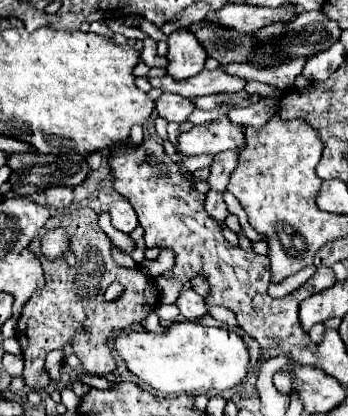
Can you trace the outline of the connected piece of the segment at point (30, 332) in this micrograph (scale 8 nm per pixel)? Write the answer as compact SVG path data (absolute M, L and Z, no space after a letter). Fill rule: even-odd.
M78 208L64 214L52 216L46 230L64 228L70 234L72 252L76 256L76 266L70 268L64 260L48 262L40 254L40 237L35 238L29 245L31 251L40 260L44 268L46 286L24 304L22 316L16 326L16 338L22 346L24 356L24 382L32 390L42 390L50 376L44 372L44 358L50 350L64 348L66 342L74 338L74 354L80 356L82 368L96 376L106 376L116 368L112 350L108 346L108 338L114 332L130 328L130 324L144 320L150 312L154 312L156 302L160 302L160 294L152 280L140 268L122 268L112 260L112 246L110 238L98 226L98 214L92 208ZM120 282L124 286L124 294L118 302L106 302L104 290L112 284Z

